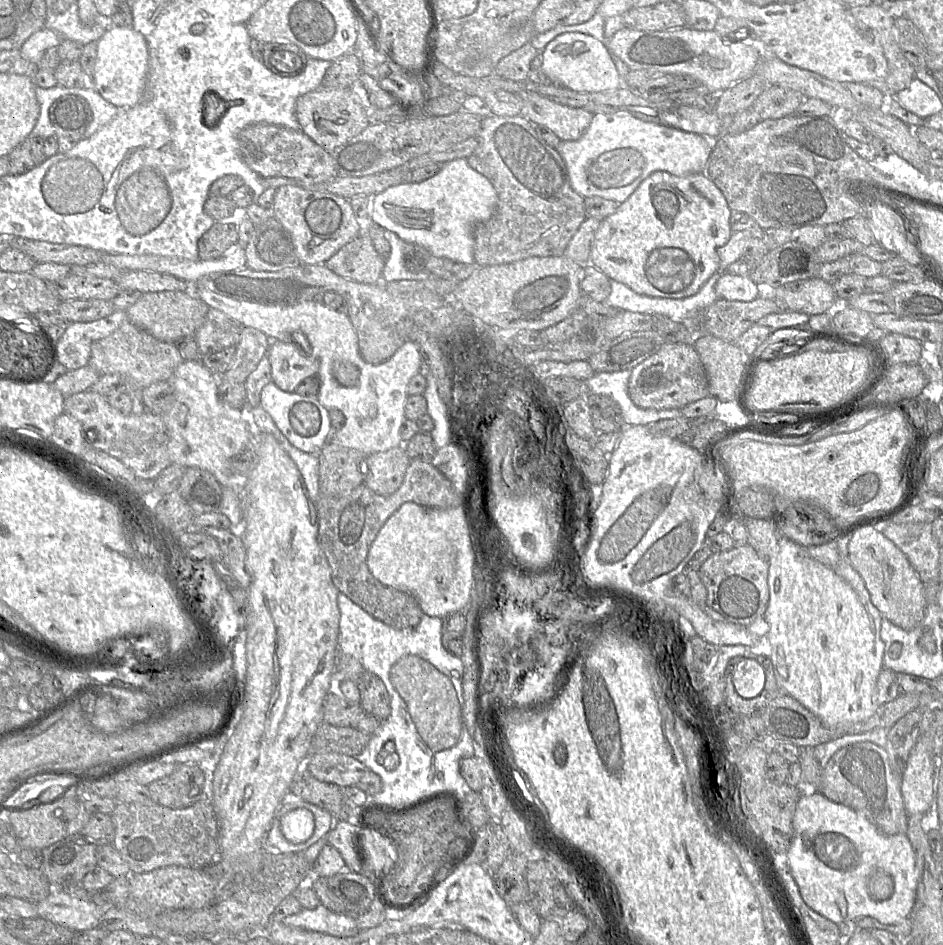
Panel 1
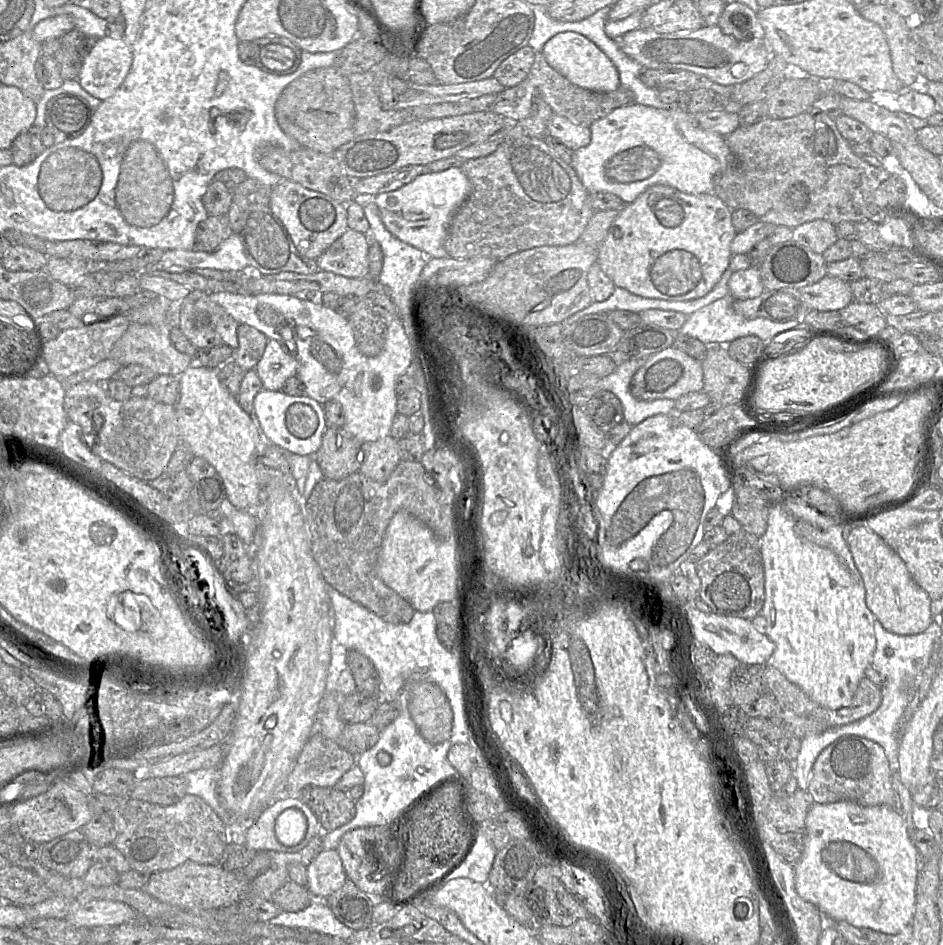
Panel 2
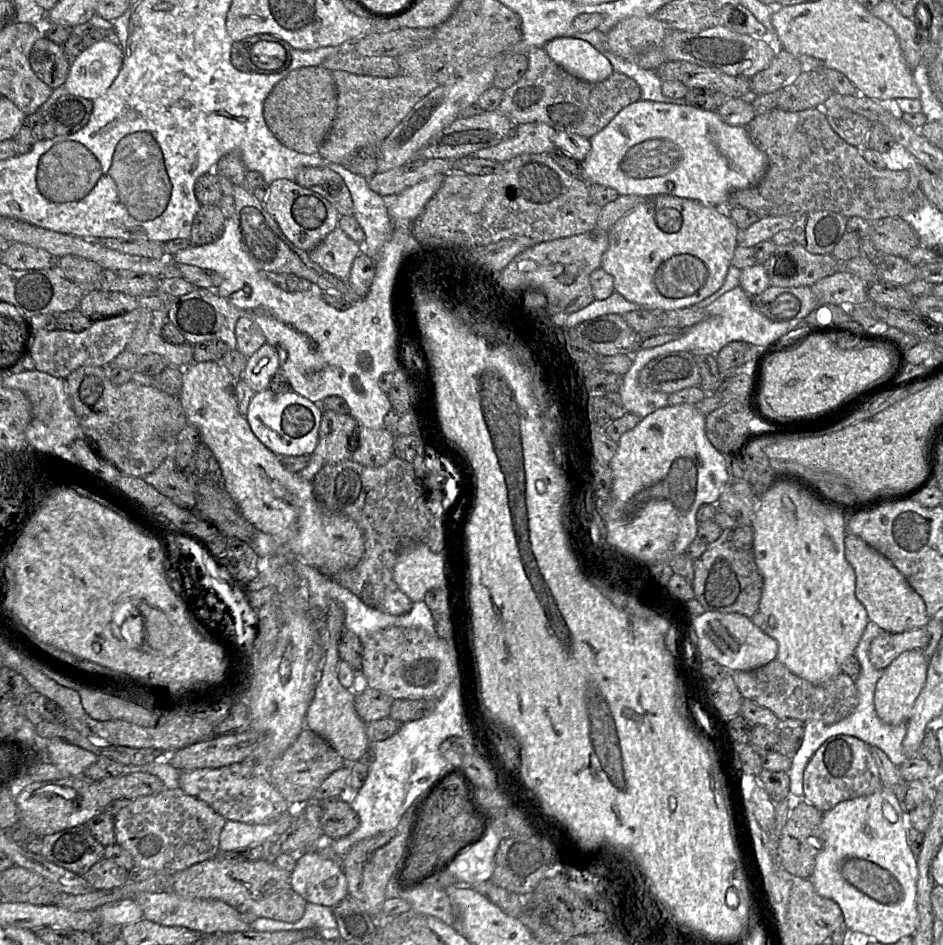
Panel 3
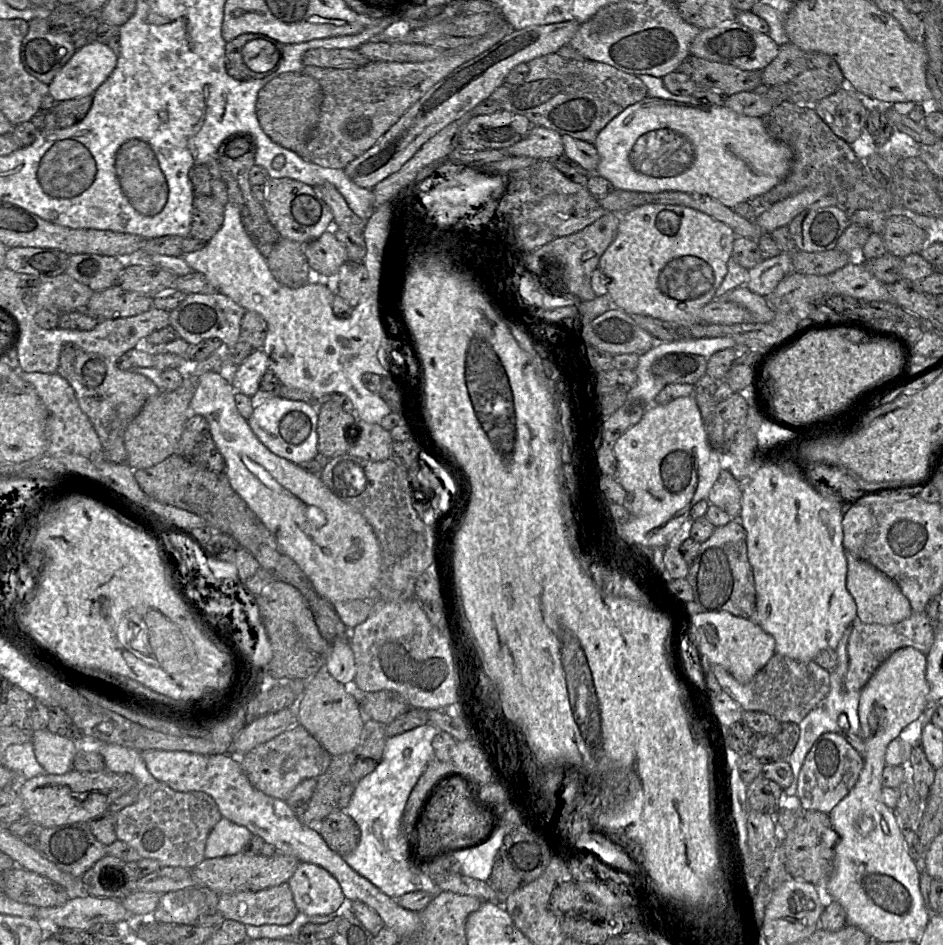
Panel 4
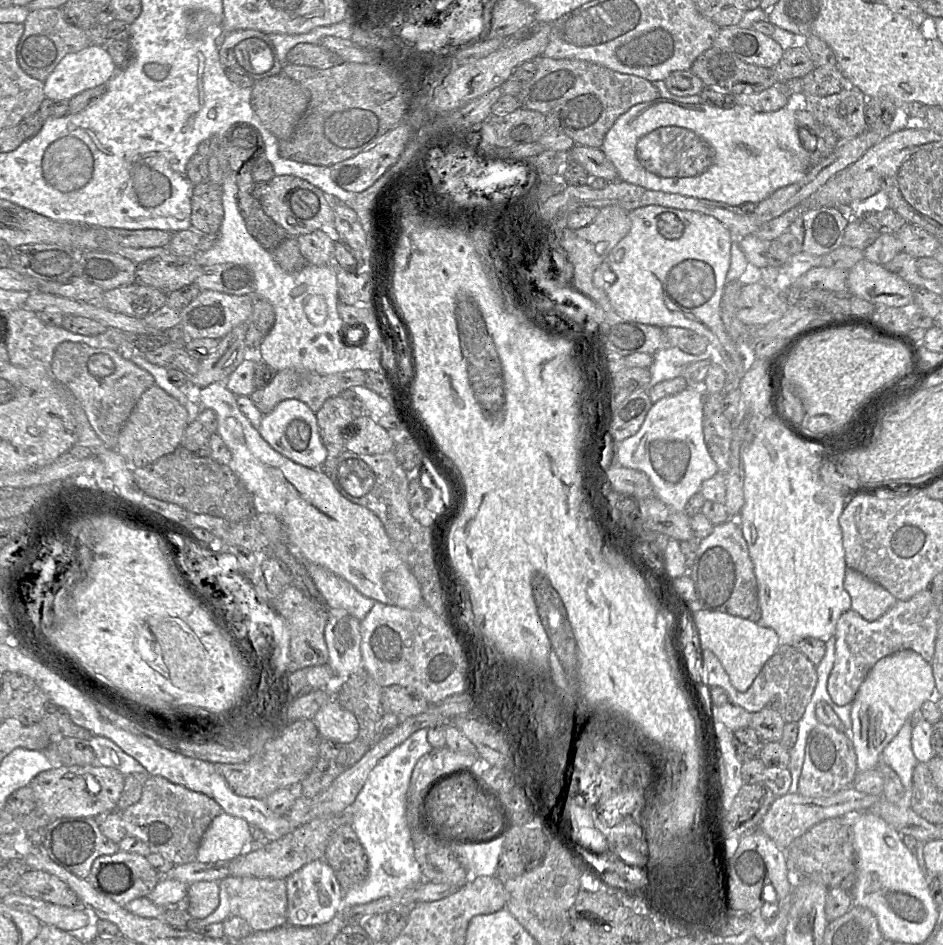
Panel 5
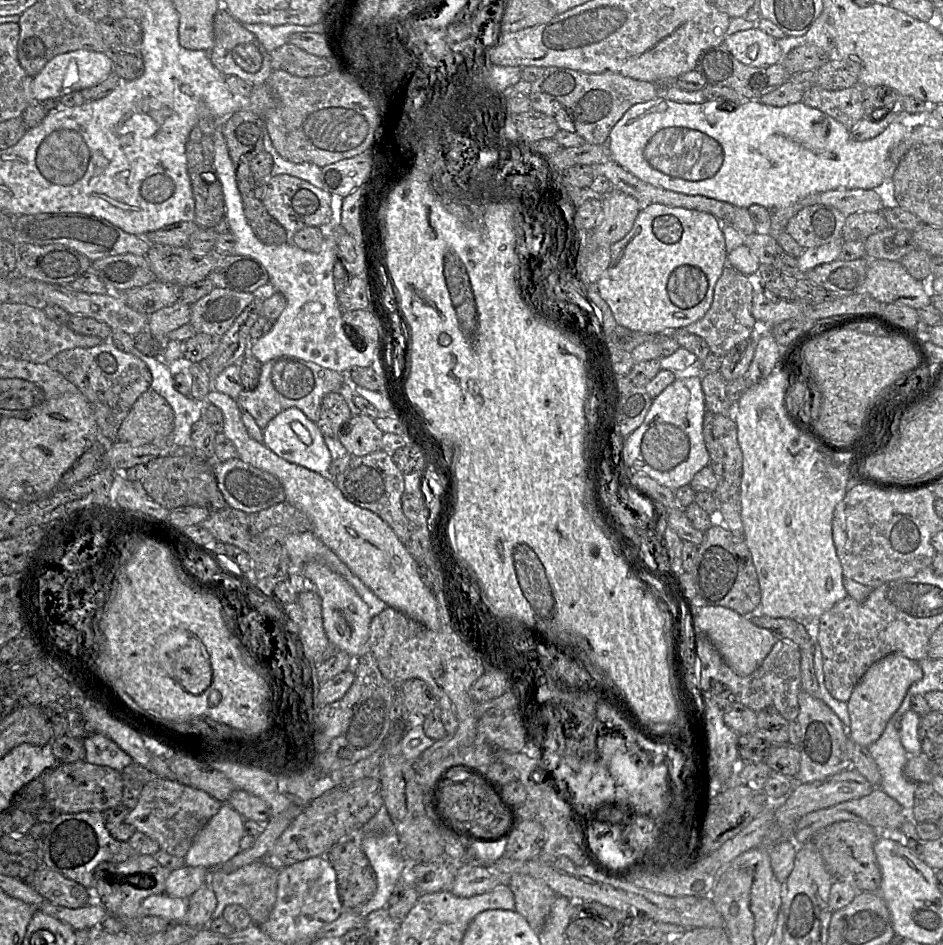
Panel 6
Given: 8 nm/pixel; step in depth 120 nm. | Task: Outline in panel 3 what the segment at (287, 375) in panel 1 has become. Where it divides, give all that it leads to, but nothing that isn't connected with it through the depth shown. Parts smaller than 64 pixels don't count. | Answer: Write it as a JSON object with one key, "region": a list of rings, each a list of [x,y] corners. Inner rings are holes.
{"region":[[[265,343],[247,359],[242,379],[255,393],[268,389],[270,379],[280,371],[279,356]]]}

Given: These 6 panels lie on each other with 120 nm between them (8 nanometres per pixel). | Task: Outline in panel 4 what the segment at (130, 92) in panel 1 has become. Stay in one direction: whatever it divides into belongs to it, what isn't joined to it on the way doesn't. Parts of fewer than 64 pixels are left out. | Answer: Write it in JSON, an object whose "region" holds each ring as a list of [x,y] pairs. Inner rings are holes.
{"region":[[[92,42],[75,51],[48,85],[55,101],[92,95],[109,77],[117,64],[117,55],[106,43]]]}

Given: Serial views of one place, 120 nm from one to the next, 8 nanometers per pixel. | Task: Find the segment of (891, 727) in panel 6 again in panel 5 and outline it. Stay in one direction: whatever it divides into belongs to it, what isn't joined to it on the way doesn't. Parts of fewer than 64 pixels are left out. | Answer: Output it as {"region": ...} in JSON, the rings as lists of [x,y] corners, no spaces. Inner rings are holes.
{"region":[[[920,710],[915,711],[881,754],[882,763],[896,772],[904,788],[909,792],[909,800],[911,800],[913,770],[918,763],[912,750],[912,730],[922,719],[924,718]]]}

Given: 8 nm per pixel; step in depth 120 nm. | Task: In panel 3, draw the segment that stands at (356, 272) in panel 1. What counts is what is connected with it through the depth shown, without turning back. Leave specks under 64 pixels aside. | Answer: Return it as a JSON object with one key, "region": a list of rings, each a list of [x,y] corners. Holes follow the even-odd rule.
{"region":[[[337,227],[308,255],[326,272],[341,280],[348,280],[353,260],[360,252],[361,245]]]}

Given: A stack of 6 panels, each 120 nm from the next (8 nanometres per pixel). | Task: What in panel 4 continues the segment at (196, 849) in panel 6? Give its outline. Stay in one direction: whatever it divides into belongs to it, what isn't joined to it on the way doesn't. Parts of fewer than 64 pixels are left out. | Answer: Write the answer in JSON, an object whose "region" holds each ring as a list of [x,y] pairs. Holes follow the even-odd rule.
{"region":[[[224,817],[210,831],[205,846],[205,858],[216,858],[240,853],[253,833],[245,826]]]}

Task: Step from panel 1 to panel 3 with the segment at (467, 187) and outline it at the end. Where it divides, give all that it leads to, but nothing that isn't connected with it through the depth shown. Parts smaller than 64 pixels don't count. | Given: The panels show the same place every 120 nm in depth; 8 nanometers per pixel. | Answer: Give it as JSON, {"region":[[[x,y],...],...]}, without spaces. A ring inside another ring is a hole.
{"region":[[[436,174],[405,189],[398,195],[382,196],[393,220],[393,229],[395,223],[412,223],[438,191],[445,177],[445,174]]]}

